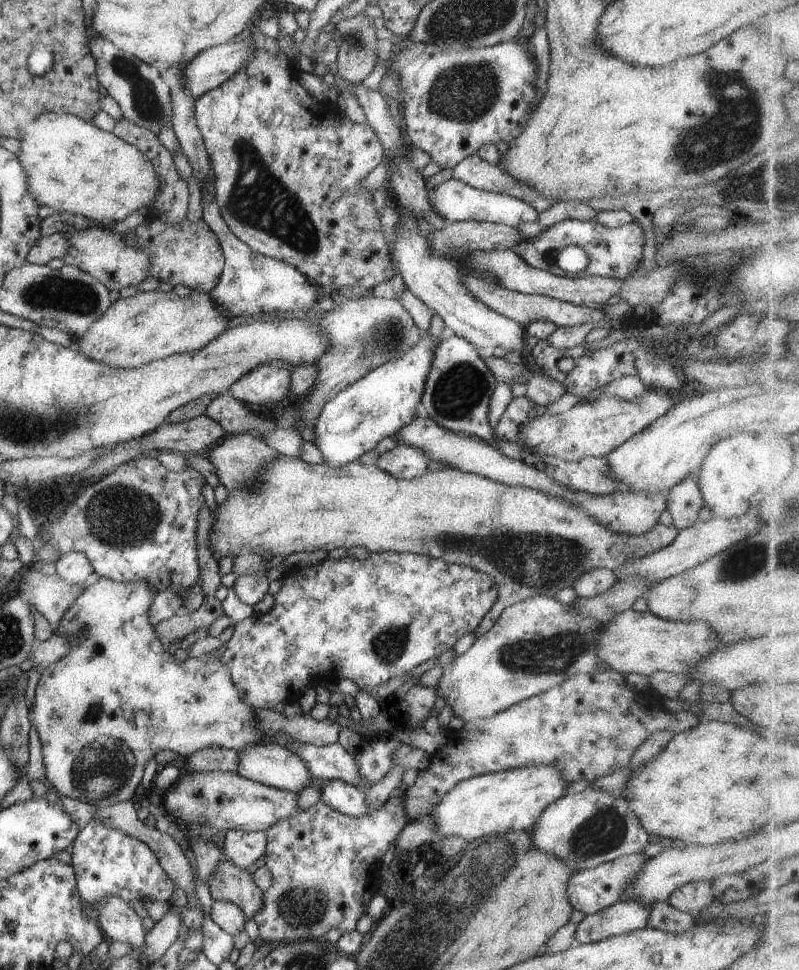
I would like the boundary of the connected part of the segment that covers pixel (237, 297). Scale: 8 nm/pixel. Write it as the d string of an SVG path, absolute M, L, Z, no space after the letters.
M213 178L207 183L207 188L202 192L203 219L215 233L220 248L225 256L225 265L221 272L218 284L208 293L209 297L223 309L228 320L243 316L246 318L257 317L260 312L276 313L301 311L310 307L316 307L318 300L318 288L316 284L298 272L292 265L286 264L261 254L255 254L252 249L244 244L237 236L232 234L228 225L220 214L219 206L213 194Z

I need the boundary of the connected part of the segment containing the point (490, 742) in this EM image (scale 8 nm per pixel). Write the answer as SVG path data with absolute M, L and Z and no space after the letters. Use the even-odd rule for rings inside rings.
M602 669L590 674L580 673L502 712L497 712L494 716L466 721L459 731L449 732L446 744L431 758L426 770L419 771L413 786L400 794L410 821L414 821L430 815L434 805L443 800L443 796L459 782L508 769L555 764L569 785L573 782L588 785L597 778L626 768L636 749L644 744L654 731L672 731L676 734L694 728L699 722L699 716L688 710L670 714L658 706L654 708L652 698L646 696L638 702L636 689L627 683L621 672Z

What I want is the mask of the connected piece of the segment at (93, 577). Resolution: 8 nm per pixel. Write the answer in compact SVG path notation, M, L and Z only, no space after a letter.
M29 570L24 575L17 574L15 579L14 593L25 600L30 606L34 606L48 622L56 627L59 620L63 618L64 613L72 606L88 584L95 583L100 576L92 573L84 585L71 585L62 580L58 575L45 575L35 570Z

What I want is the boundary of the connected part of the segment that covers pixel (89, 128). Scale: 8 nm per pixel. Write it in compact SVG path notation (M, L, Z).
M46 112L38 116L29 122L25 126L25 133L20 141L20 150L18 154L15 154L20 161L22 168L27 172L27 192L38 204L38 206L48 206L52 208L55 213L70 213L71 215L80 215L87 218L89 221L96 223L118 222L125 219L132 214L134 210L141 207L148 207L155 199L158 187L161 185L156 171L151 163L145 158L145 156L132 144L124 142L121 138L118 138L113 132L108 132L99 129L94 123L82 120L80 117L71 115L70 113L58 114L53 112Z

